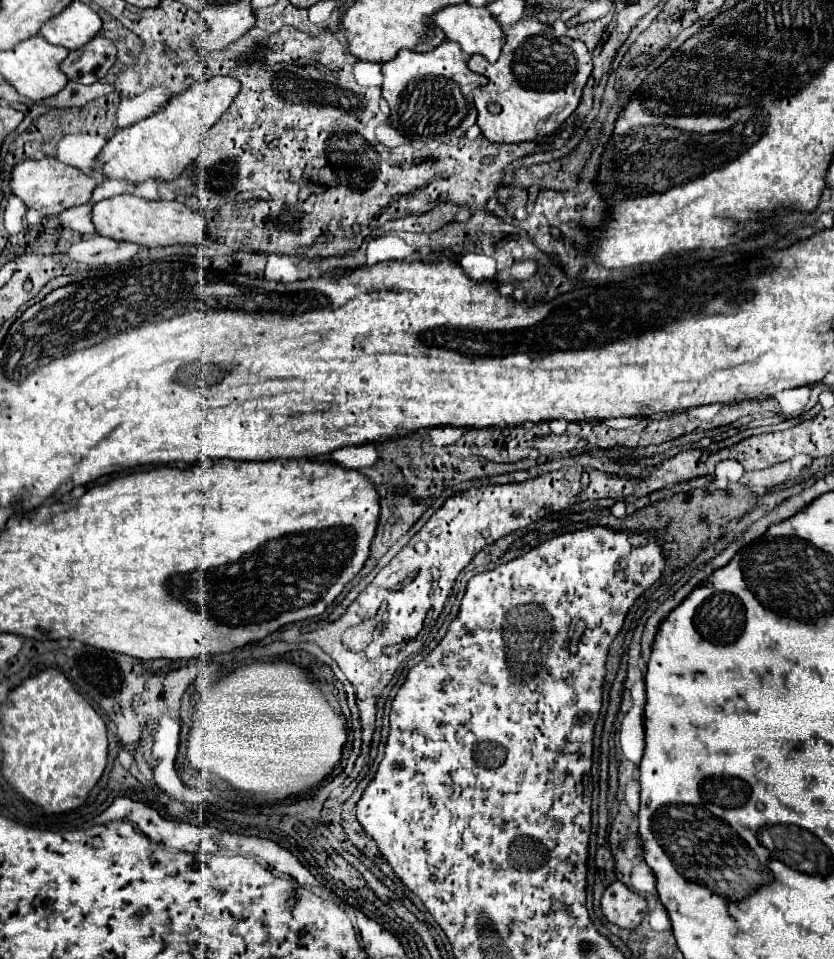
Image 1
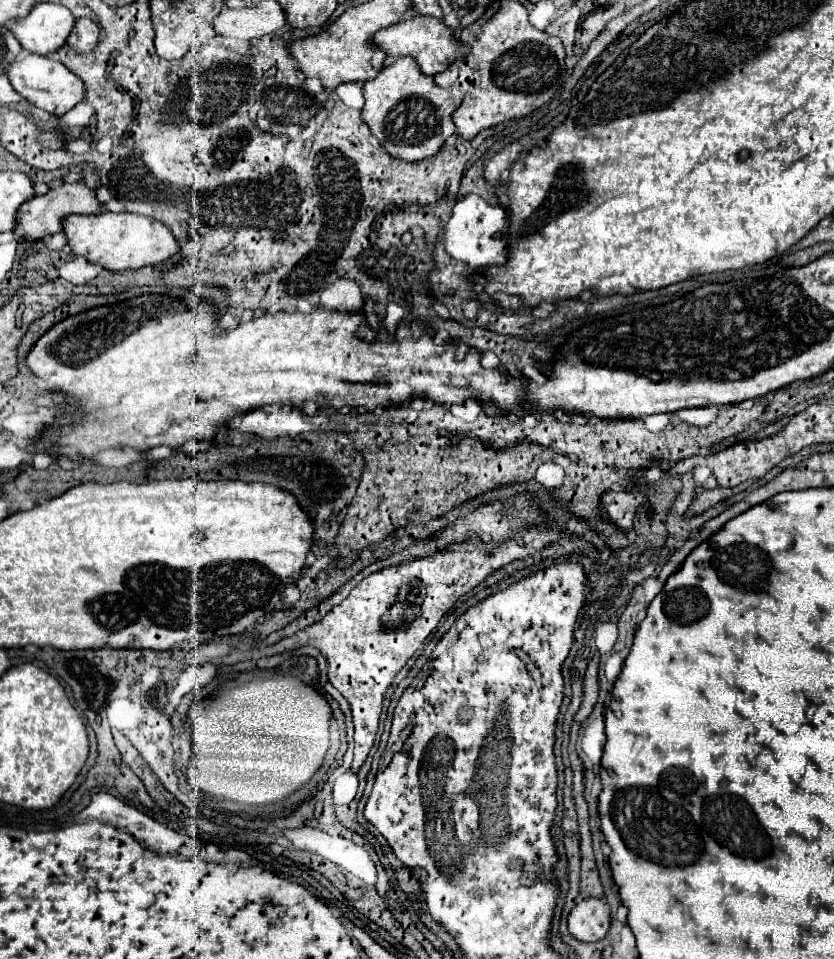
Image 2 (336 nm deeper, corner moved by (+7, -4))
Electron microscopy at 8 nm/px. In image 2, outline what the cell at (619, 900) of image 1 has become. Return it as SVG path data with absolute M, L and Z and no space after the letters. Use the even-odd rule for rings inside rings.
M604 898L580 900L568 916L568 930L582 942L598 942L610 930L610 906Z

